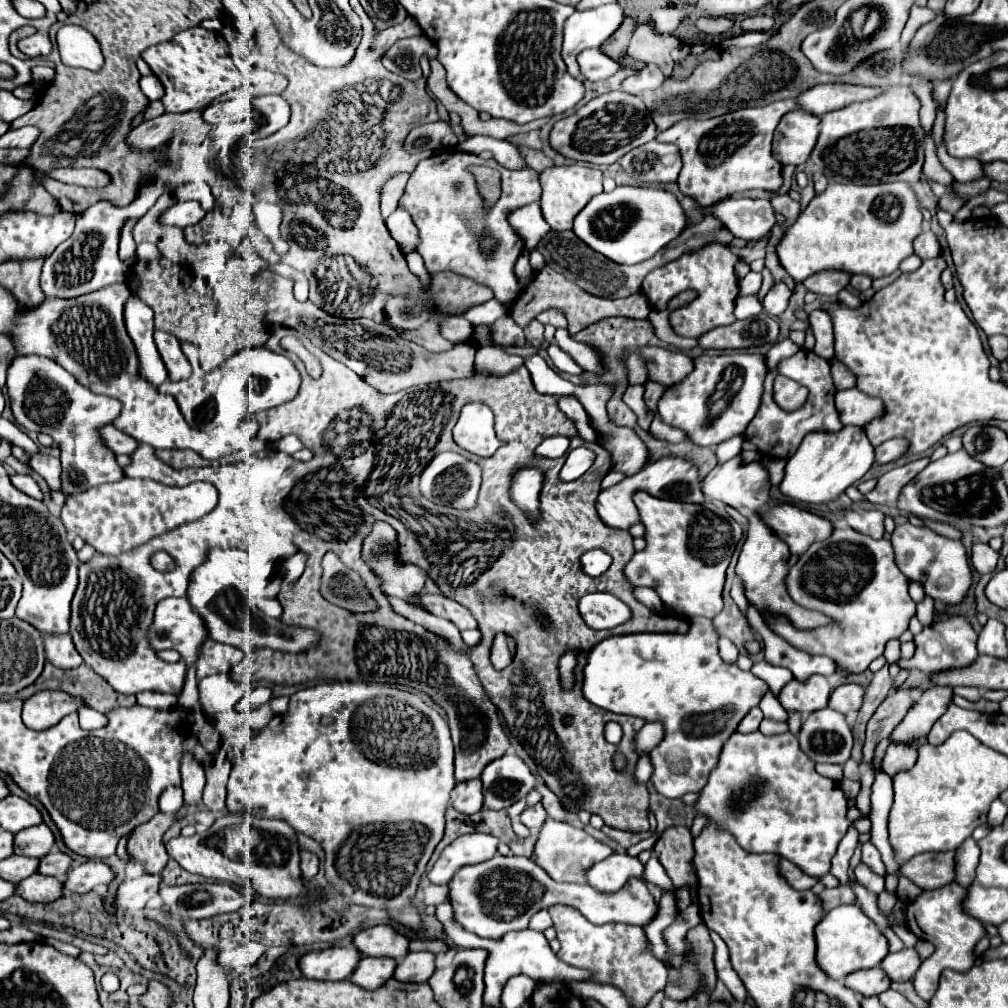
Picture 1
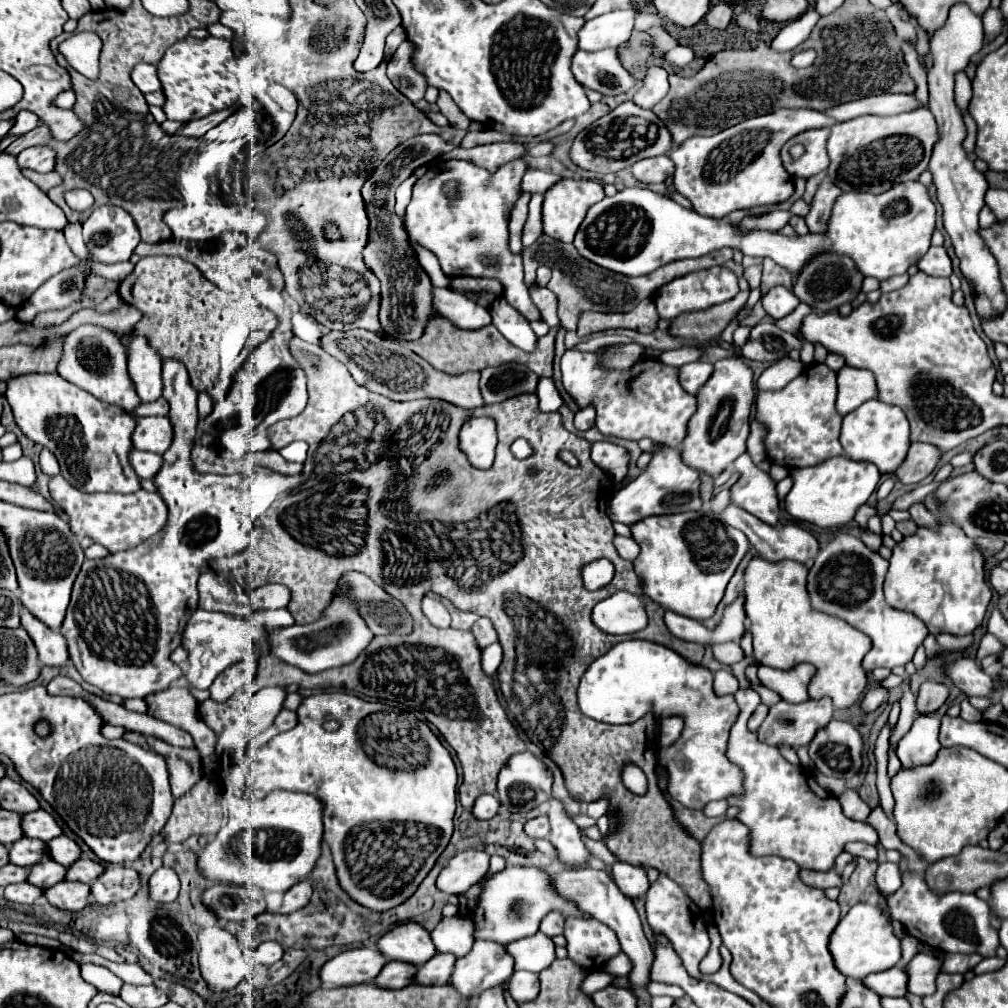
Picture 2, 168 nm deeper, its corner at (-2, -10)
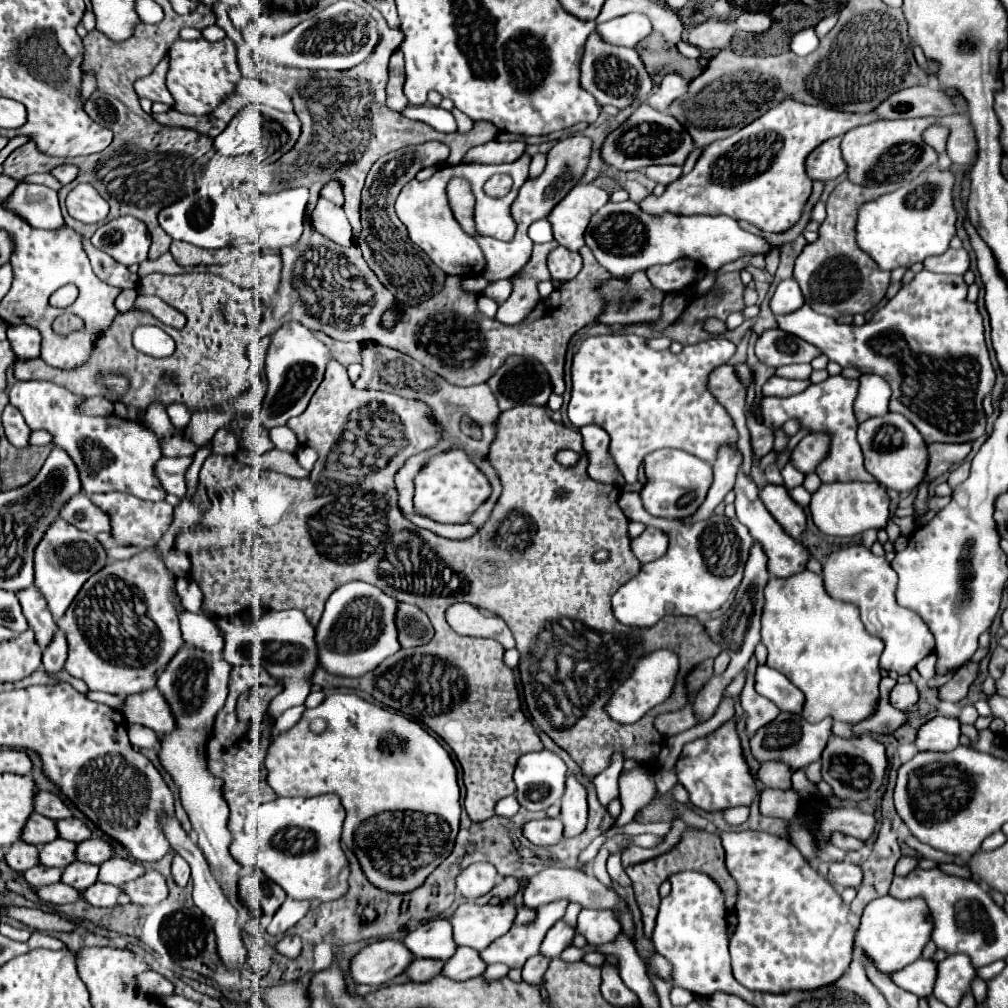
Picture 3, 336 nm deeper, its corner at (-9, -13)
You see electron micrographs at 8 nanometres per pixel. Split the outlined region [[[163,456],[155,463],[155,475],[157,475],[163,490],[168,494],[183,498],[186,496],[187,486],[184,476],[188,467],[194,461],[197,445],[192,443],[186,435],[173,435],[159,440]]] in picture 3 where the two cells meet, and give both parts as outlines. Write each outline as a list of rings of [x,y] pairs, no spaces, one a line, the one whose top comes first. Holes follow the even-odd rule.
[[[174,434],[169,438],[159,440],[159,442],[165,457],[193,457],[199,448],[184,434],[182,436]]]
[[[162,456],[158,463],[155,463],[155,475],[157,475],[163,490],[179,498],[186,496],[187,486],[184,476],[193,461],[193,457],[187,456]]]

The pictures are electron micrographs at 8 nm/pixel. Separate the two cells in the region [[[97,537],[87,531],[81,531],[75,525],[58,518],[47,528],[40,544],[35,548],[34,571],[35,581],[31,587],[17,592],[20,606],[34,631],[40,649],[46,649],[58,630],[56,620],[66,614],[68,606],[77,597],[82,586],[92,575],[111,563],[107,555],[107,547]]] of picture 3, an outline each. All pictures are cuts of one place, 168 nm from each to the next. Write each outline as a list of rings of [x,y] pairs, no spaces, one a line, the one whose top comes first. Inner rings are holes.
[[[58,518],[50,528],[47,528],[40,544],[34,553],[34,586],[38,587],[47,602],[55,620],[66,614],[68,606],[77,597],[82,586],[92,575],[111,563],[107,555],[107,547],[102,545],[97,537],[87,531],[81,531],[75,525]]]
[[[34,584],[18,591],[17,596],[29,629],[34,631],[36,642],[40,649],[46,649],[53,639],[54,632],[58,630],[57,622],[47,608],[46,598]]]

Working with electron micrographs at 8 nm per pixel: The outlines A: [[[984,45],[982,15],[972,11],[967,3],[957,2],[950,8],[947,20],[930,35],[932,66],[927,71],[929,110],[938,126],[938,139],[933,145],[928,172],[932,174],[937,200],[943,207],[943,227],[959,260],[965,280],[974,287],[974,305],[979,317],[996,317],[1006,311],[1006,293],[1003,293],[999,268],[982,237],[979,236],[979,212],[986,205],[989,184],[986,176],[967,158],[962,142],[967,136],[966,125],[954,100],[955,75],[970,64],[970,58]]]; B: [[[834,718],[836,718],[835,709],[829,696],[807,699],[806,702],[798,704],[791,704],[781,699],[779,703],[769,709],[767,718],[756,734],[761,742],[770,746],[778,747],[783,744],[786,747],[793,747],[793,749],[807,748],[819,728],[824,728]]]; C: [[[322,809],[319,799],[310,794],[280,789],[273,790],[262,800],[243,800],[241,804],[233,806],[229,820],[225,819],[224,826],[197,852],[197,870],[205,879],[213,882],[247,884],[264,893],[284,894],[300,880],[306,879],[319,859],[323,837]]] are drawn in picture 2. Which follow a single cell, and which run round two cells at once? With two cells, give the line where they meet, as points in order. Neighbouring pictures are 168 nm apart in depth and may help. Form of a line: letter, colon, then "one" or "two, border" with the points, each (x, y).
A: one
B: one
C: one

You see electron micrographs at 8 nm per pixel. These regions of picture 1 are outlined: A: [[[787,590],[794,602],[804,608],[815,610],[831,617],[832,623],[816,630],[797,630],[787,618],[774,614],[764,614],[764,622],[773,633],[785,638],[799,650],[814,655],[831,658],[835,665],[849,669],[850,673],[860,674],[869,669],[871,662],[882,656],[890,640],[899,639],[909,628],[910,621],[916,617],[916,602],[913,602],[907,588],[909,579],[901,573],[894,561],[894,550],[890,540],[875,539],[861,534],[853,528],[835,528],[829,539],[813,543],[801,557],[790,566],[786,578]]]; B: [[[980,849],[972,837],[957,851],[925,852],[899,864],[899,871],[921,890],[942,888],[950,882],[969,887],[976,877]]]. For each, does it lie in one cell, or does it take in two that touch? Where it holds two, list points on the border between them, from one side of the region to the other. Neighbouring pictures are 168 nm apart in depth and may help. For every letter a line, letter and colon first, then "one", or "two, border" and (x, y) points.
A: one
B: two, border (956, 851), (955, 866), (955, 880)

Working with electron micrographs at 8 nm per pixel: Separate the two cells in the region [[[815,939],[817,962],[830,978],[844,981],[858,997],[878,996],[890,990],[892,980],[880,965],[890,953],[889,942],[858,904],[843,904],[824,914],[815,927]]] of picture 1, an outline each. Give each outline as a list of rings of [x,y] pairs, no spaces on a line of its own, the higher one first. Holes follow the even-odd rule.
[[[856,903],[843,904],[824,914],[815,927],[816,959],[830,978],[844,981],[844,978],[866,968],[880,966],[885,956],[889,954],[887,937],[875,922],[868,918]]]
[[[881,965],[851,972],[844,978],[845,986],[850,987],[858,997],[878,996],[885,990],[890,990],[892,983],[889,975],[882,970]]]

